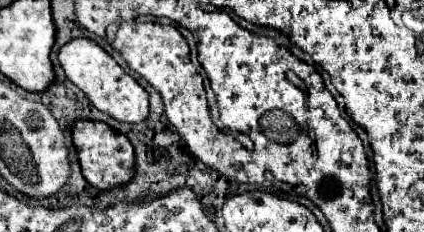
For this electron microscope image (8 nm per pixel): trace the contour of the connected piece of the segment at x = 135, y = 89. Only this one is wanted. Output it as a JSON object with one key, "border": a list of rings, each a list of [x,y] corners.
{"border":[[[72,39],[58,51],[58,61],[66,77],[86,93],[96,109],[124,123],[144,121],[148,115],[148,93],[92,39]]]}

